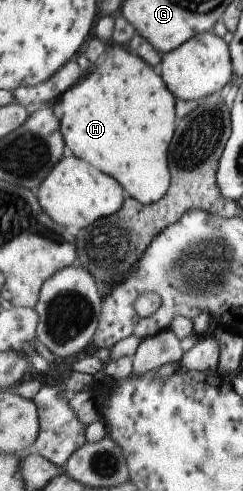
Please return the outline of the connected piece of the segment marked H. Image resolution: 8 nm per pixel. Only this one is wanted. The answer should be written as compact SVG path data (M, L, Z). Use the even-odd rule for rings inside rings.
M109 44L108 53L96 69L83 81L73 85L60 97L61 132L65 142L78 157L90 161L93 166L104 170L122 181L124 189L144 205L160 201L169 191L173 175L170 173L168 149L176 129L176 101L164 78L149 62L124 46Z

